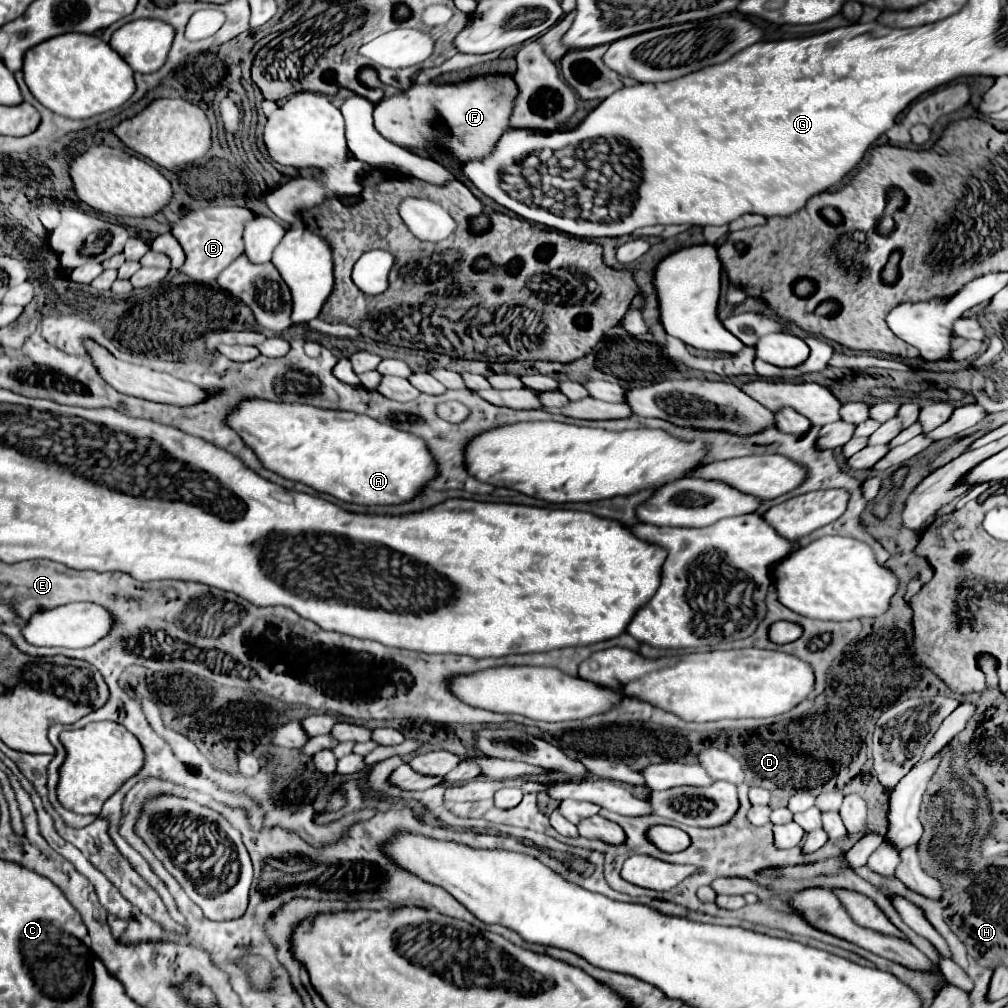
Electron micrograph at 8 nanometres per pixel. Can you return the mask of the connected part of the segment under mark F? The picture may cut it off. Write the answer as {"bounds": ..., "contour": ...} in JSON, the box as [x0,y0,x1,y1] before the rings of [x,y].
{"bounds":[374,79,518,163],"contour":[[[506,79],[498,89],[490,89],[484,83],[474,83],[470,87],[414,83],[408,91],[398,93],[390,99],[382,99],[374,109],[374,123],[384,139],[400,147],[426,151],[436,139],[432,123],[436,119],[442,119],[442,123],[452,133],[444,139],[444,147],[450,151],[454,161],[466,163],[474,157],[484,157],[494,147],[494,141],[498,141],[498,137],[506,131],[506,121],[512,113],[516,95],[518,87],[512,79]]]}

